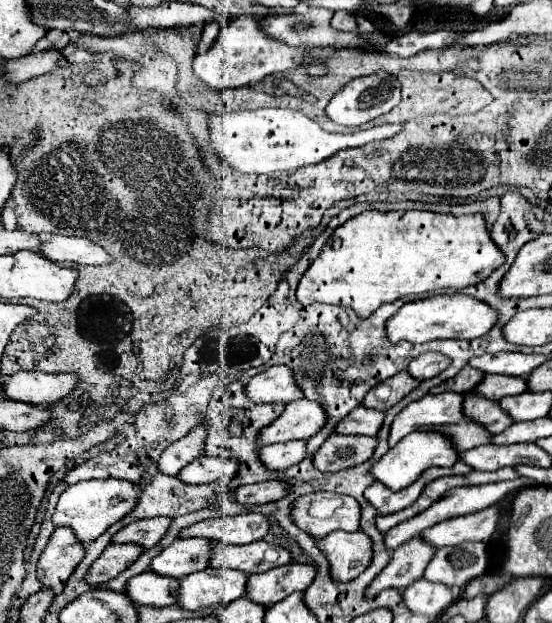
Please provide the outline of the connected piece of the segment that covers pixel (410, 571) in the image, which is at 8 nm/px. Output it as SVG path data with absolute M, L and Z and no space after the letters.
M414 537L412 541L400 545L400 549L394 551L392 561L386 565L386 569L372 581L366 595L374 595L382 589L406 589L410 583L420 579L424 575L426 565L434 557L436 549L428 545L426 541L420 541L420 537Z

